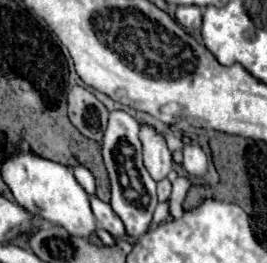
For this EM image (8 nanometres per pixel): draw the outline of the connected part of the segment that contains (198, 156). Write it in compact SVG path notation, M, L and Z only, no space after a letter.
M188 143L188 145L184 147L182 167L188 171L188 175L202 179L202 177L206 175L206 169L208 169L206 153L204 153L198 145L190 145L190 143Z

